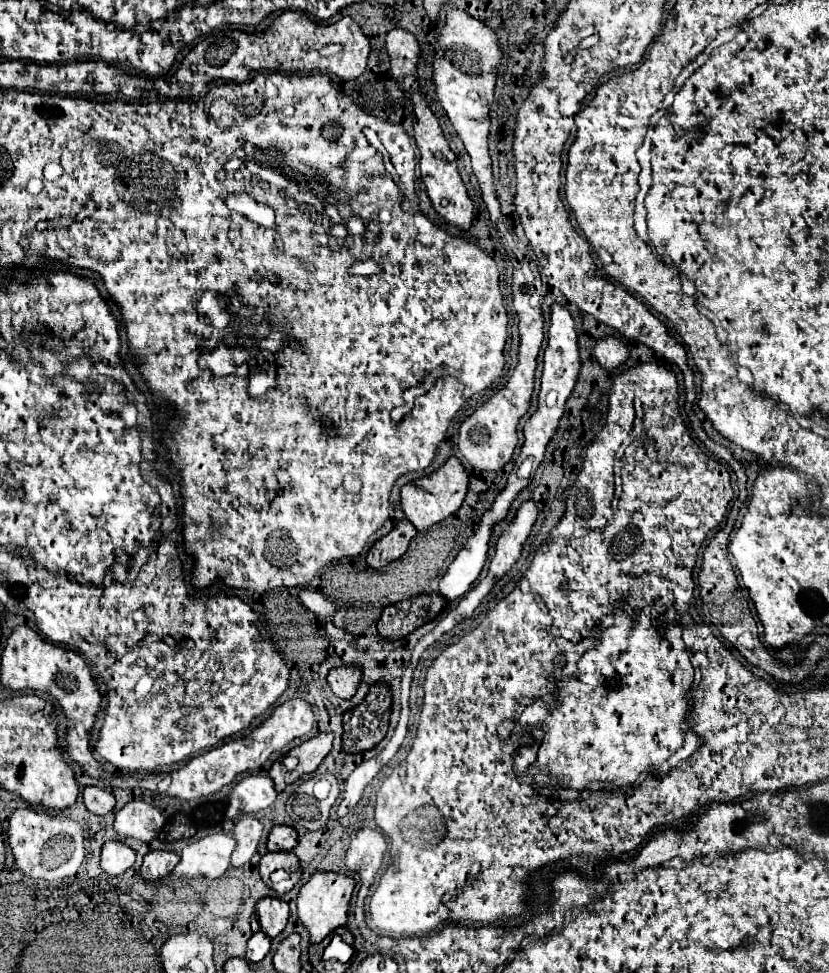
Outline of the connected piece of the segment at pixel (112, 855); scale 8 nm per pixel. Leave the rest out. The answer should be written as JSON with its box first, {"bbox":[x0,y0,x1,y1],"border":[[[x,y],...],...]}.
{"bbox":[101,842,135,874],"border":[[[105,842],[101,852],[101,868],[107,874],[123,874],[135,862],[135,850],[125,842]]]}

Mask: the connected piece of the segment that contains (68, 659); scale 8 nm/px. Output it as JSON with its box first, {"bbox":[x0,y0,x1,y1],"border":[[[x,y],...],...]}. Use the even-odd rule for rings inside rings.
{"bbox":[1,626,101,772],"border":[[[17,626],[13,634],[7,640],[7,646],[3,650],[1,658],[1,682],[5,688],[11,690],[35,690],[51,694],[55,700],[59,700],[61,708],[65,710],[67,718],[71,720],[67,744],[69,744],[69,756],[83,764],[83,768],[89,772],[99,772],[101,766],[95,764],[93,754],[89,750],[89,732],[95,724],[99,706],[101,706],[101,692],[97,682],[91,676],[89,666],[85,664],[85,658],[77,654],[75,650],[57,646],[53,642],[43,640],[35,630],[27,626]]]}

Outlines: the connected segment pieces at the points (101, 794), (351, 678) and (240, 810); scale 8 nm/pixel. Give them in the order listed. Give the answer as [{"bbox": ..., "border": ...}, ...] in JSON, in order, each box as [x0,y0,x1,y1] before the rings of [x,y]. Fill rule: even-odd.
[{"bbox":[83,786,115,816],"border":[[[87,786],[83,790],[83,798],[85,798],[87,810],[93,814],[99,814],[99,816],[105,816],[115,808],[115,796],[97,786]]]},{"bbox":[327,666,361,700],"border":[[[359,666],[333,668],[327,676],[327,682],[335,696],[339,696],[343,700],[351,700],[357,692],[359,682],[361,682],[361,668]]]},{"bbox":[227,776,277,818],"border":[[[247,776],[237,782],[227,798],[227,816],[237,818],[241,814],[253,814],[259,810],[269,808],[277,798],[275,784],[269,776]]]}]

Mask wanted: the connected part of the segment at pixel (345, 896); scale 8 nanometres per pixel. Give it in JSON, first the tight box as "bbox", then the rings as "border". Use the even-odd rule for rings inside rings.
{"bbox":[297,872,355,944],"border":[[[315,872],[311,880],[301,888],[299,898],[297,898],[299,920],[309,930],[313,944],[319,944],[335,928],[347,924],[349,900],[353,896],[353,888],[355,888],[355,880],[351,876],[337,874],[337,872]]]}

